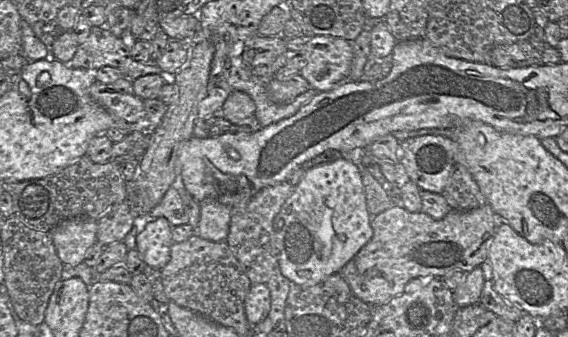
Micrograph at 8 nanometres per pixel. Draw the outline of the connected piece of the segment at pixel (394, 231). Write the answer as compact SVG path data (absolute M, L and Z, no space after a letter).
M487 203L473 210L451 210L441 220L435 220L424 212L410 212L403 205L393 205L372 216L371 227L371 240L340 270L352 293L371 306L382 305L400 295L413 279L440 279L457 270L468 273L480 268L487 261L495 231L494 211Z

